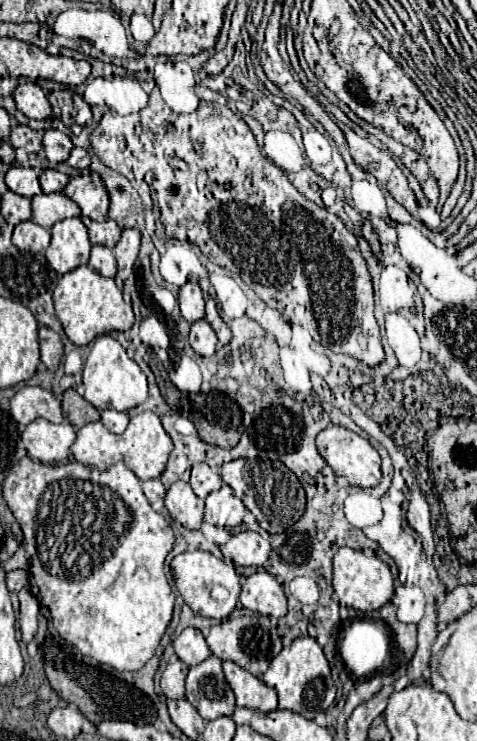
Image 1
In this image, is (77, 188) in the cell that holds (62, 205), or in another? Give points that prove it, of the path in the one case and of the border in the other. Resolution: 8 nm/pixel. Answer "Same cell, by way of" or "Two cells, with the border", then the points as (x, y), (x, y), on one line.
Two cells, with the border (63, 192), (80, 206), (81, 217)

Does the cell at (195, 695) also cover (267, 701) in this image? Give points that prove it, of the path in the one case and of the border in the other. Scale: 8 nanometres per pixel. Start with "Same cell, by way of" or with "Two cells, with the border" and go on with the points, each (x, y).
Two cells, with the border (223, 661), (223, 671), (226, 680), (230, 685), (230, 688), (232, 688), (232, 690), (234, 691), (237, 707)

